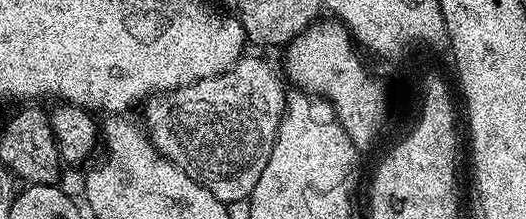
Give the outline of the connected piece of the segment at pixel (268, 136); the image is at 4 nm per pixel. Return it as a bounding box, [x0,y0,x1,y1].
[144,55,287,202]

